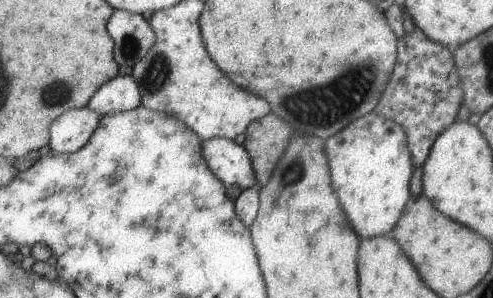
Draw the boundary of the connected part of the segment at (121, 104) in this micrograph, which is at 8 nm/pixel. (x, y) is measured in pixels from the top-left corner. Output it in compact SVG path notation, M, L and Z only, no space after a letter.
M116 75L98 87L85 107L102 116L136 108L140 99L134 77Z

